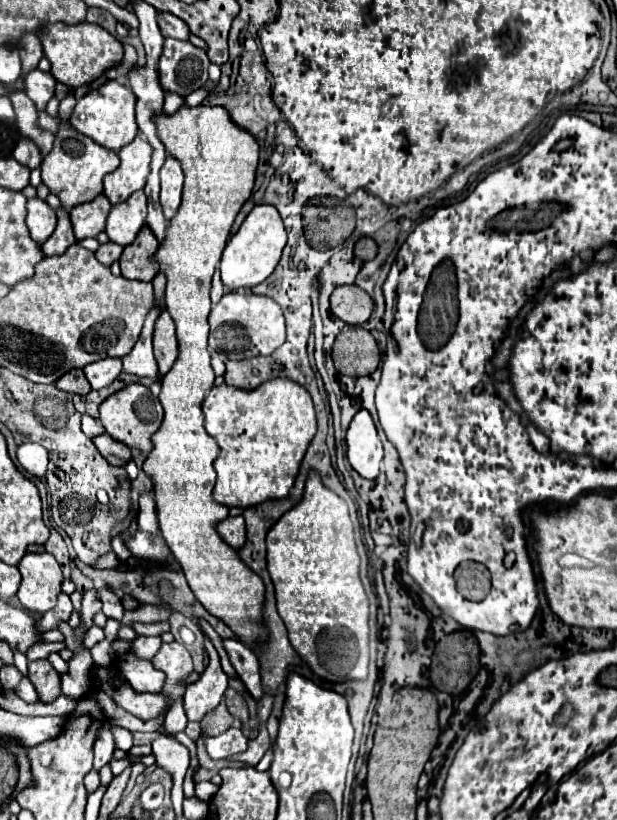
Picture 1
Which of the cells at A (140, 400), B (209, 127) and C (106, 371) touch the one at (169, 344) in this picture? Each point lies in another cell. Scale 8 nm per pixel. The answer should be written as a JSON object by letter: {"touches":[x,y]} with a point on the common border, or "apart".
{"A":"apart","B":{"touches":[176,340]},"C":"apart"}

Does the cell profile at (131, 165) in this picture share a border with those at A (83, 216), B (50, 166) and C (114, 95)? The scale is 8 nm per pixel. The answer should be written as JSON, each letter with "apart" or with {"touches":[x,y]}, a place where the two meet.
{"A":{"touches":[106,198]},"B":{"touches":[110,171]},"C":{"touches":[129,142]}}

